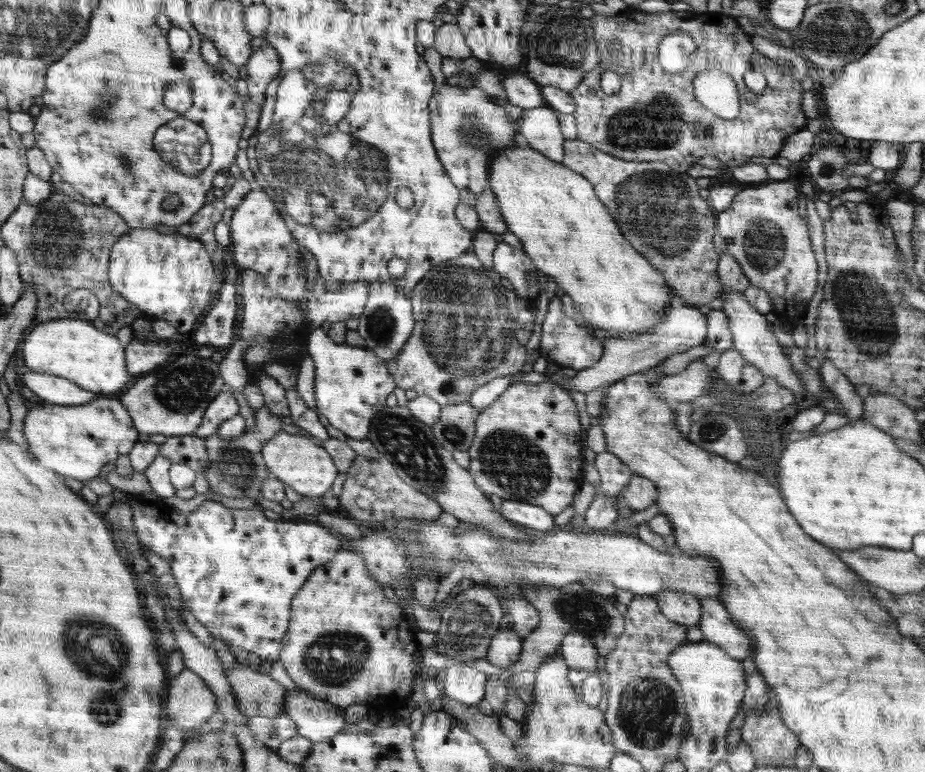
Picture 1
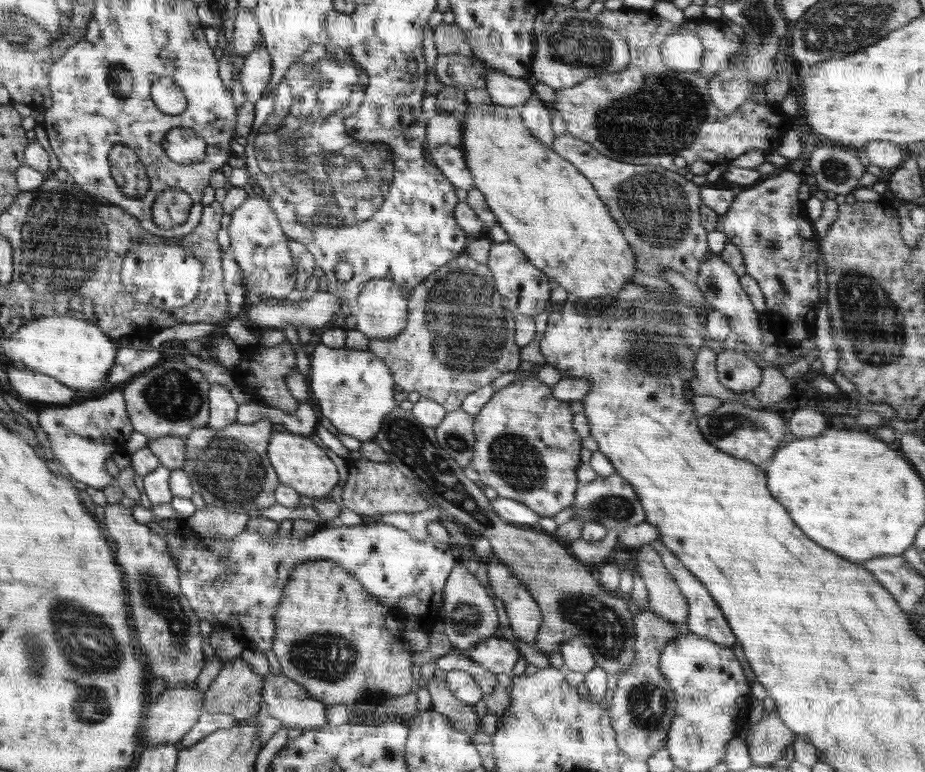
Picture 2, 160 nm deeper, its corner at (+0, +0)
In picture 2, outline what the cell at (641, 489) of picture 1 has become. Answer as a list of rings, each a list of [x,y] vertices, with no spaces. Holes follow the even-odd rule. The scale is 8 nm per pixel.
[[[618,473],[607,477],[598,476],[588,484],[580,483],[571,507],[574,508],[573,518],[581,520],[584,524],[599,522],[607,530],[616,528],[618,532],[622,532],[629,526],[636,526],[646,521],[638,495]]]

